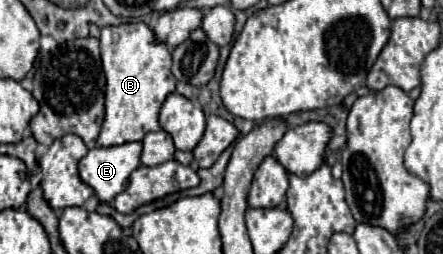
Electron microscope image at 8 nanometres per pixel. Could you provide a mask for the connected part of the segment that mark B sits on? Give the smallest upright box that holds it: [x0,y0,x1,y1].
[97,22,175,146]

